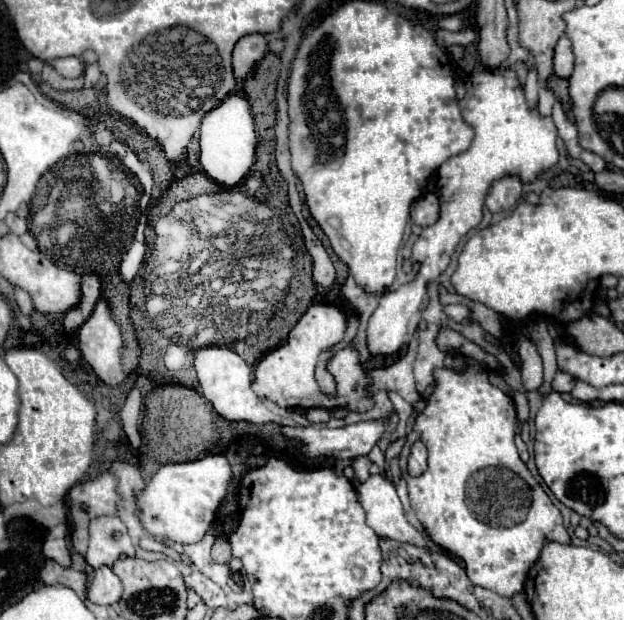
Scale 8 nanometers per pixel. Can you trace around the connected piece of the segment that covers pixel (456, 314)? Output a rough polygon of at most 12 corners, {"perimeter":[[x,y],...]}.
{"perimeter":[[445,305],[443,313],[453,321],[465,321],[465,305]]}

